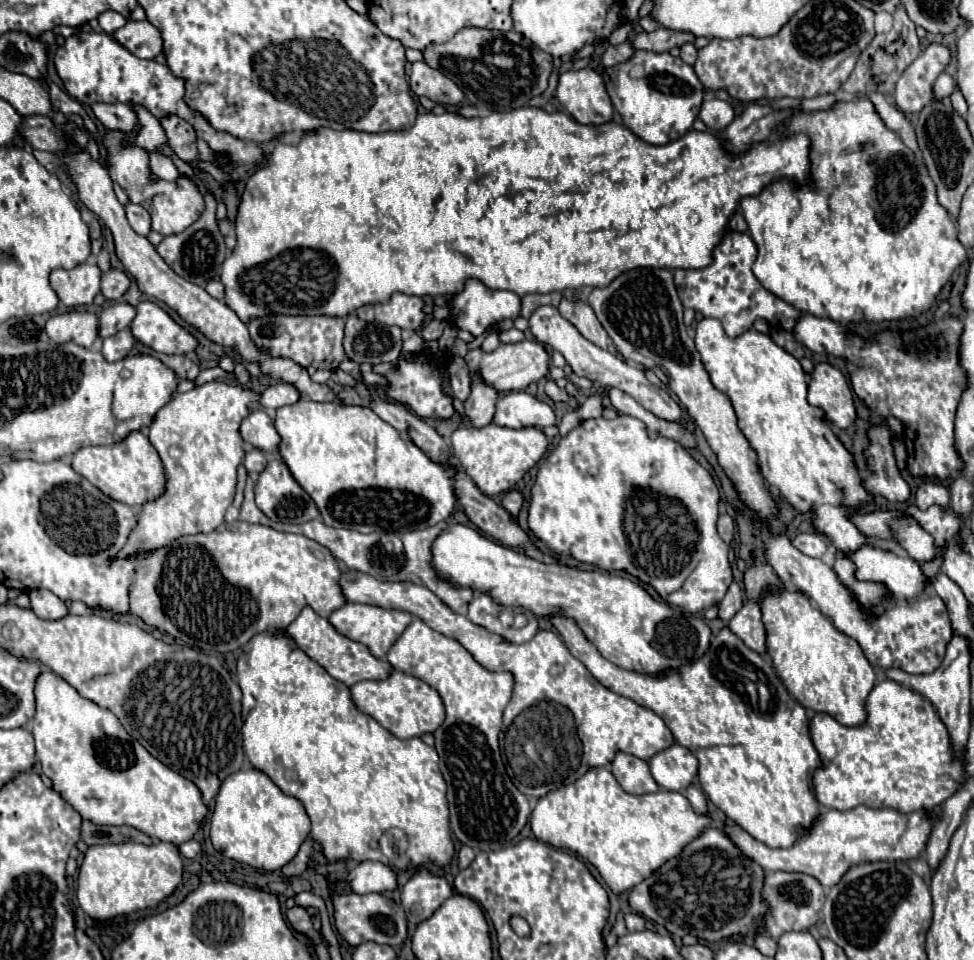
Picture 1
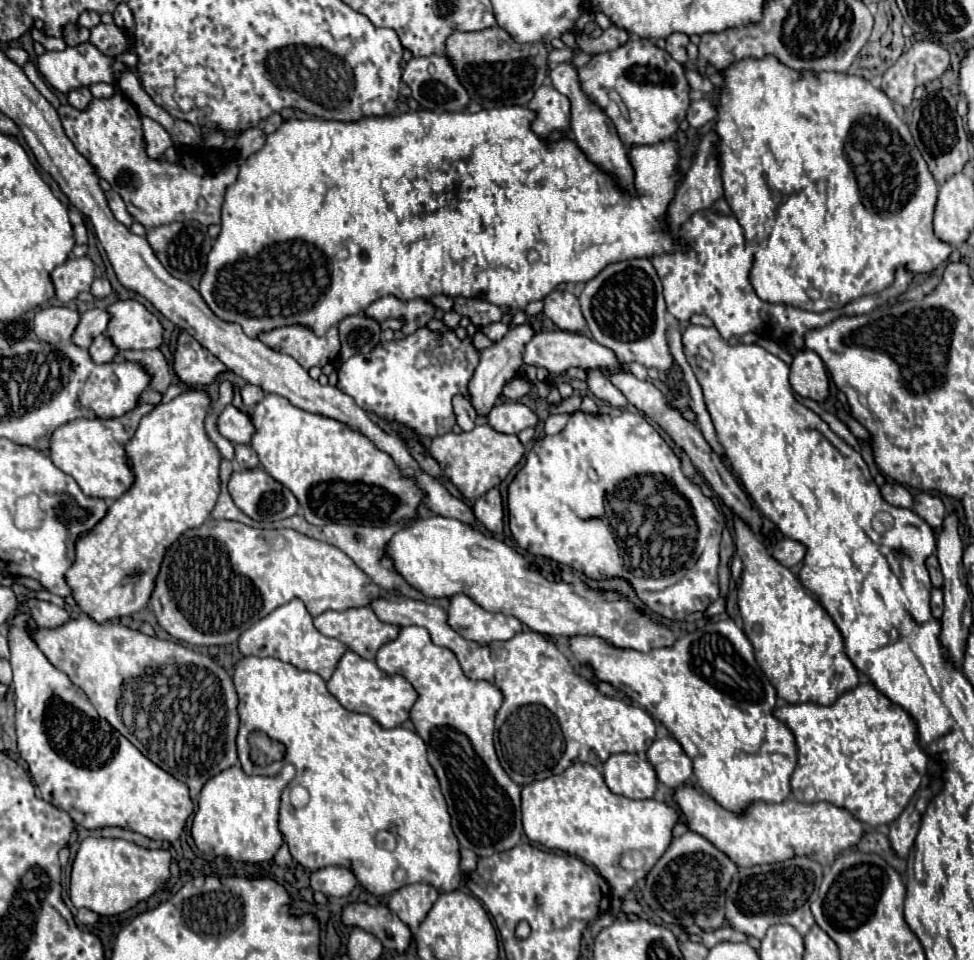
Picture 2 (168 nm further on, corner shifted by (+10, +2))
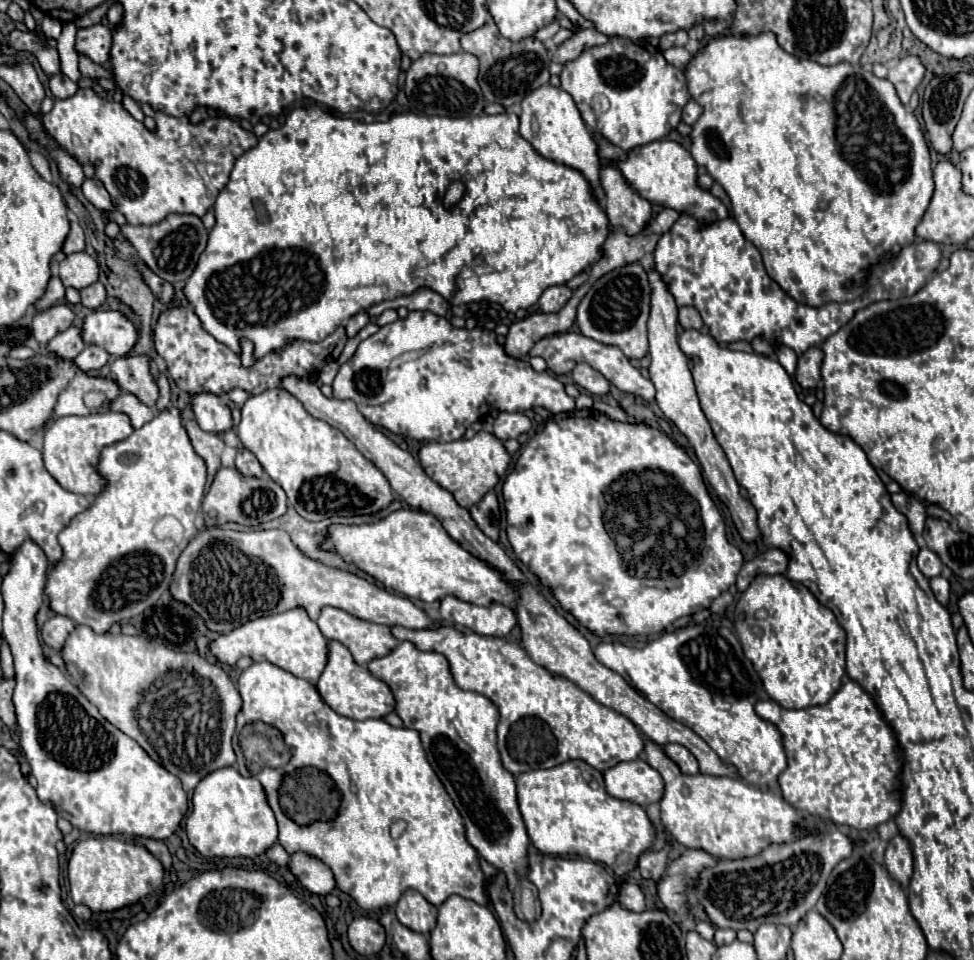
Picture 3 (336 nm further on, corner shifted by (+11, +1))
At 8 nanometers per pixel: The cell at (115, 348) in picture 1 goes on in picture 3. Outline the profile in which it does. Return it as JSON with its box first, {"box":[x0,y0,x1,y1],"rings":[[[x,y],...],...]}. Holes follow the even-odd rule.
{"box":[74,345,110,371],"rings":[[[86,345],[86,349],[74,359],[74,363],[82,369],[82,371],[94,371],[104,367],[110,361],[110,355],[106,349],[98,347],[98,345]]]}

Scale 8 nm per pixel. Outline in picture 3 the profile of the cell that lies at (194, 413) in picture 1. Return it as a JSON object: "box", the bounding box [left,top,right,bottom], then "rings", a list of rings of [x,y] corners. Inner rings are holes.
{"box":[46,407,206,633],"rings":[[[172,407],[160,411],[152,421],[136,429],[128,439],[106,447],[100,455],[98,471],[106,477],[108,485],[104,493],[96,495],[90,509],[76,515],[58,535],[64,557],[48,575],[46,595],[54,613],[68,615],[76,623],[90,625],[96,633],[106,633],[114,623],[136,617],[144,609],[152,607],[168,589],[178,555],[184,551],[186,543],[198,533],[196,515],[200,513],[204,499],[206,461],[192,447],[192,441],[182,421],[182,411]],[[168,515],[178,519],[182,525],[180,541],[174,537],[158,539],[154,533],[156,523]]]}

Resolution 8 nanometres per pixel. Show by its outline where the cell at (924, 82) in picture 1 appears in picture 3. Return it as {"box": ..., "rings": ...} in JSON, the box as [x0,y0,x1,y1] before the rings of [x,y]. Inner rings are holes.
{"box":[874,55,926,105],"rings":[[[906,55],[894,67],[876,63],[874,75],[888,79],[896,87],[902,105],[908,105],[910,95],[916,91],[916,87],[922,83],[922,79],[926,75],[926,65],[922,63],[922,59],[918,55]]]}

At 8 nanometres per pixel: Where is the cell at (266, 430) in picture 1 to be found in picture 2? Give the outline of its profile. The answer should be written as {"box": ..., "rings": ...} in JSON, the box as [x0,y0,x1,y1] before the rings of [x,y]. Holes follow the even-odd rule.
{"box":[217,404,255,444],"rings":[[[233,404],[225,406],[225,410],[219,414],[217,430],[221,436],[225,436],[227,440],[231,440],[235,444],[249,444],[251,436],[255,432],[251,418],[245,412],[237,410]]]}

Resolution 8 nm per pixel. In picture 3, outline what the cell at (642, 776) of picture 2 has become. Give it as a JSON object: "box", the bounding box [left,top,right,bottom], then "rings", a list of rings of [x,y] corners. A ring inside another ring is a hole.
{"box":[604,761,664,805],"rings":[[[622,761],[604,771],[606,791],[616,799],[626,799],[636,805],[650,805],[662,799],[664,783],[658,771],[654,771],[646,761]]]}

